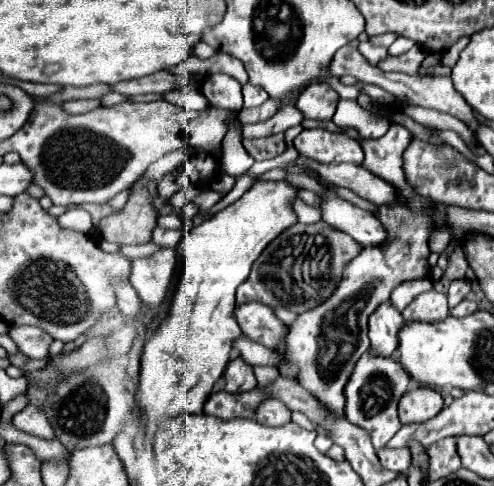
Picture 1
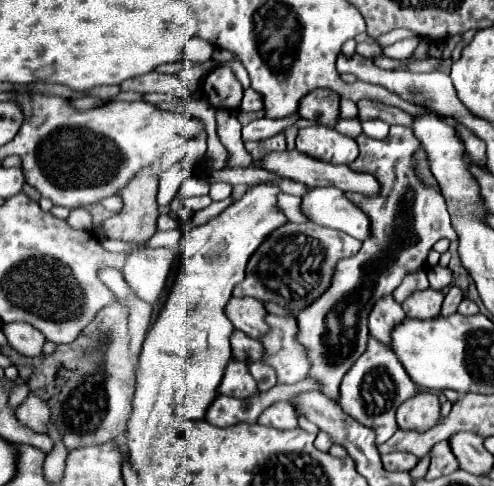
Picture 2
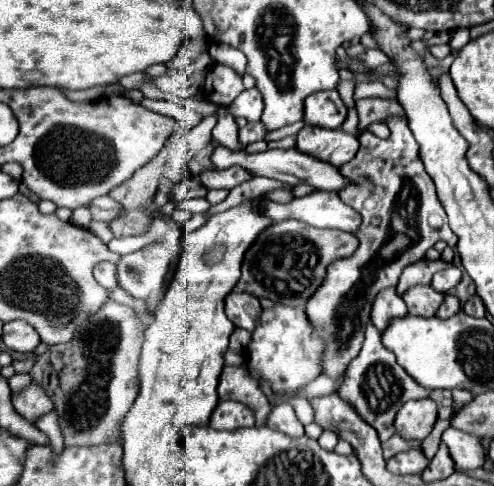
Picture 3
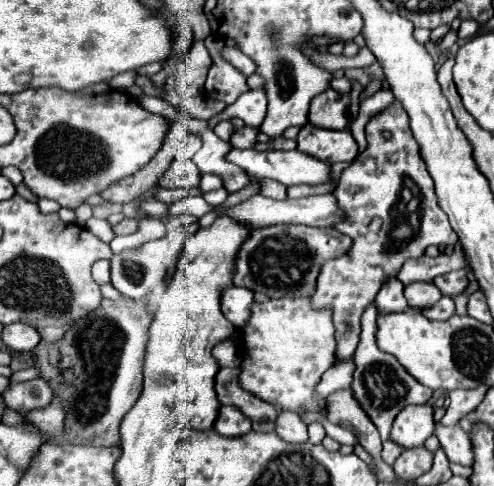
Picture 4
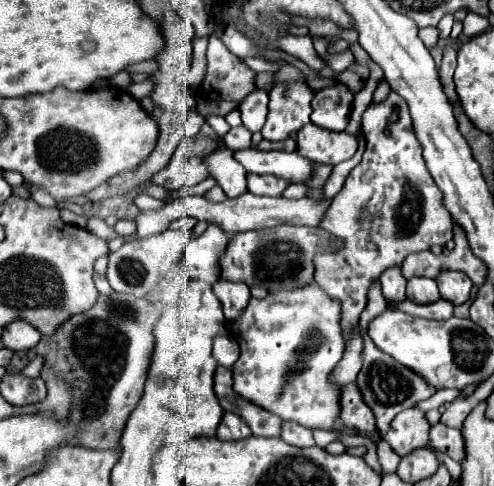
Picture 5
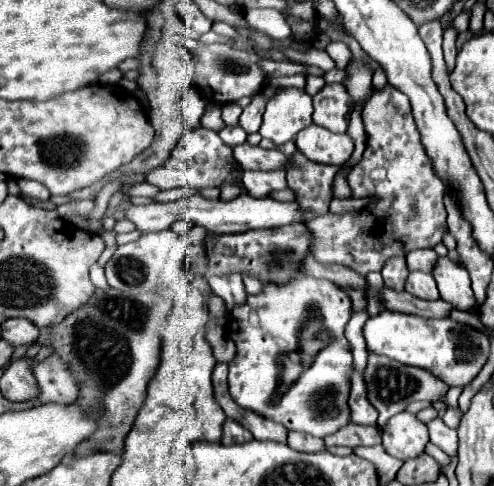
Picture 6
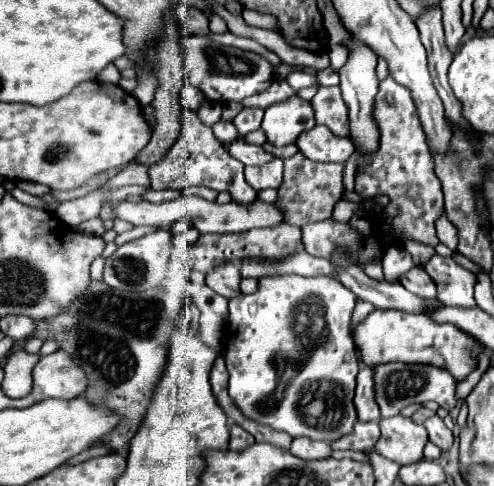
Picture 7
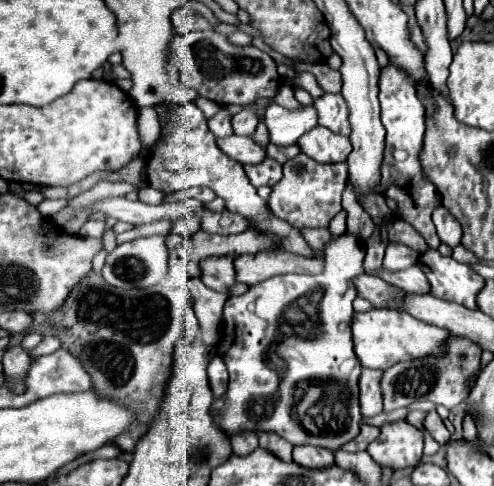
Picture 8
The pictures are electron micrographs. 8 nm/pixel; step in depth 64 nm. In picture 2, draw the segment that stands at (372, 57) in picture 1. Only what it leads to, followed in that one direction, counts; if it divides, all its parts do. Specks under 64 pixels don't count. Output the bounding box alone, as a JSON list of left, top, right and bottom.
[356,42,380,58]

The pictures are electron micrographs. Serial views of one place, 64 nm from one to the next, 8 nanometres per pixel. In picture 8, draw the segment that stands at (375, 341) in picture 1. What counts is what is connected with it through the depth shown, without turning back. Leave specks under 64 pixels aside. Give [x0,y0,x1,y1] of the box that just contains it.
[384,242,418,270]

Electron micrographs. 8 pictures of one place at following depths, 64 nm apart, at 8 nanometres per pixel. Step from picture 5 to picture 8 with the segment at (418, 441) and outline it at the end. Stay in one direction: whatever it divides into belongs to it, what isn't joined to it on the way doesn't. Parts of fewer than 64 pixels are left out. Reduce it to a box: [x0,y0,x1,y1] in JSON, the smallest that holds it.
[366,420,422,470]

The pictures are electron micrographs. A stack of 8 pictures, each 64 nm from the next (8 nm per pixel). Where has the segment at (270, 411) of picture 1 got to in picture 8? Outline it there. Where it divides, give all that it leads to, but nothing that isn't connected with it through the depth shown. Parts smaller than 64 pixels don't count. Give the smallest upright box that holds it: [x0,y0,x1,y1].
[294,446,334,468]

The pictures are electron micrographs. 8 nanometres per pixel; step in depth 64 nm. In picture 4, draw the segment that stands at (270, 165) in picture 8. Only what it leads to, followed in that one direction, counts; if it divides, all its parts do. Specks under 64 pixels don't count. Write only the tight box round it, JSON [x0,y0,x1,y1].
[258,180,286,200]

